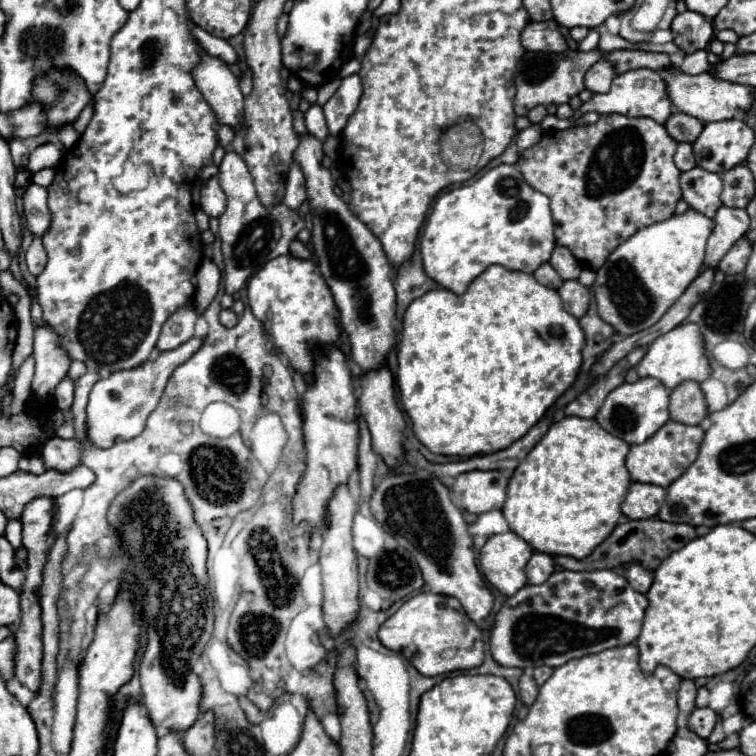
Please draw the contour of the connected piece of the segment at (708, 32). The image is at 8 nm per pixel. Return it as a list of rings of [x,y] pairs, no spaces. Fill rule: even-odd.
[[[685,10],[683,14],[677,14],[671,24],[675,44],[685,52],[693,54],[697,50],[703,50],[713,40],[713,24],[699,12]]]

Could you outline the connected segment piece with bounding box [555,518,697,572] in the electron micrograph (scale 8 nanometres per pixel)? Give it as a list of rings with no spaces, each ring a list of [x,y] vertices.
[[[649,518],[649,520],[631,520],[625,524],[619,524],[611,536],[599,544],[593,554],[589,554],[583,560],[575,560],[569,556],[555,556],[555,562],[559,562],[563,568],[567,570],[599,570],[599,568],[621,568],[625,564],[631,562],[639,562],[641,566],[645,566],[647,570],[655,572],[659,568],[659,564],[673,554],[675,550],[683,548],[685,544],[689,544],[691,540],[695,540],[695,528],[689,524],[671,524],[659,518]]]

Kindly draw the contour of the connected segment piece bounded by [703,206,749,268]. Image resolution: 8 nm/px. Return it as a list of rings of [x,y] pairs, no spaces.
[[[721,206],[713,218],[715,228],[709,236],[707,242],[707,256],[705,256],[705,264],[707,266],[717,266],[717,262],[725,256],[725,252],[741,238],[747,234],[749,230],[749,214],[741,208],[729,208],[729,206]]]

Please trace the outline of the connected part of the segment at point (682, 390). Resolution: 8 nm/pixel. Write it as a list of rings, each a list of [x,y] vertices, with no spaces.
[[[683,382],[671,392],[669,414],[681,424],[699,424],[707,416],[705,396],[697,382]]]

